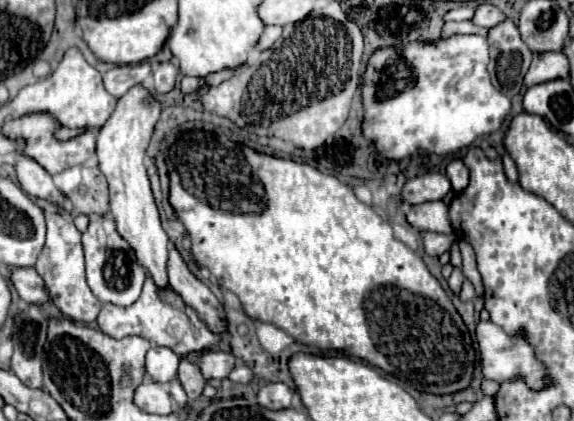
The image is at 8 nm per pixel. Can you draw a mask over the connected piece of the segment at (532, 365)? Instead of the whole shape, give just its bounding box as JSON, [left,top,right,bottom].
[477,322,545,388]

